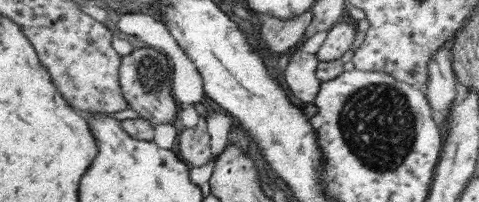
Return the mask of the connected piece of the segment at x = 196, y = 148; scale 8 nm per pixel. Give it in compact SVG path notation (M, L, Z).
M203 117L196 119L195 126L184 128L177 138L179 158L189 167L199 167L214 157L209 146L209 134Z

